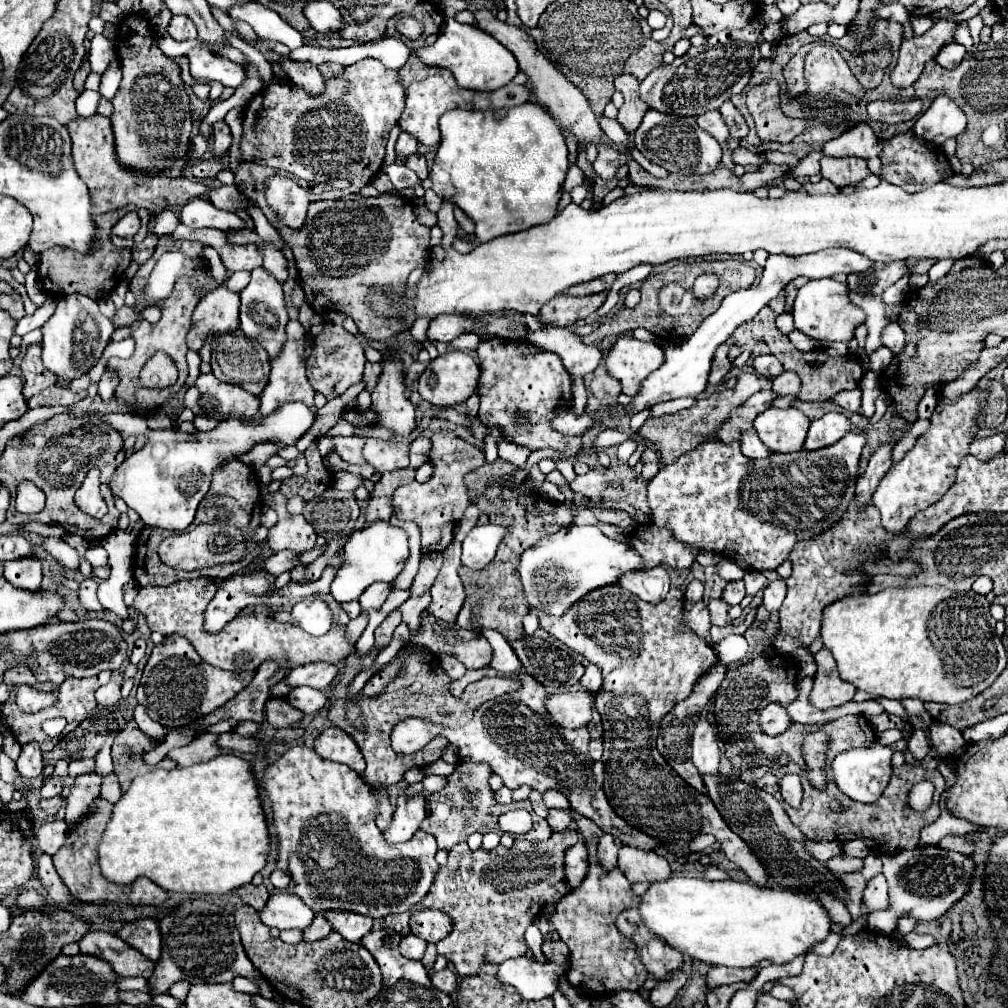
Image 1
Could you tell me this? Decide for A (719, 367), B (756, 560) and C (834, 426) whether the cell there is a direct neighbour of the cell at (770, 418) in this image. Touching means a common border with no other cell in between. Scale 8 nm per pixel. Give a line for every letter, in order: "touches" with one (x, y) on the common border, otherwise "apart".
A: apart
B: touches (788, 452)
C: touches (806, 434)

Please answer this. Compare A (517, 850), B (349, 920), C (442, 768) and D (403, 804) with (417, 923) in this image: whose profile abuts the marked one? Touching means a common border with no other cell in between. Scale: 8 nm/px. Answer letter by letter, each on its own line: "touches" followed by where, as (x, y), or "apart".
A: touches (446, 915)
B: apart
C: apart
D: apart

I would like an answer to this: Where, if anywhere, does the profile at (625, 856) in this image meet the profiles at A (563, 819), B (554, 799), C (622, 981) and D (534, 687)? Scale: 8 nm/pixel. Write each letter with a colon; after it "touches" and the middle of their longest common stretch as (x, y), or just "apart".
A: apart
B: apart
C: touches (624, 874)
D: touches (637, 848)

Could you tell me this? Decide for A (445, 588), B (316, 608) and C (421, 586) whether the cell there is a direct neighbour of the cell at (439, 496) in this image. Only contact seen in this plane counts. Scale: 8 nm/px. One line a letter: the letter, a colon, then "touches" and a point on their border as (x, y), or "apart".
A: touches (446, 546)
B: apart
C: touches (432, 552)

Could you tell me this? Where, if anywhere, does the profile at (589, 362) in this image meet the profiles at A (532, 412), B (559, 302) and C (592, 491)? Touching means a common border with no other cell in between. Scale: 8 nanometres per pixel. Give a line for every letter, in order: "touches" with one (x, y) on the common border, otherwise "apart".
A: touches (553, 352)
B: touches (557, 326)
C: apart

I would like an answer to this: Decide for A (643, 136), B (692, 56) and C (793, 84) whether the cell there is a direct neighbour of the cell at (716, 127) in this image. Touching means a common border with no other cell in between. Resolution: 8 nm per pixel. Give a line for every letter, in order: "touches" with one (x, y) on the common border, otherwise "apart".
A: touches (706, 131)
B: touches (706, 111)
C: apart

